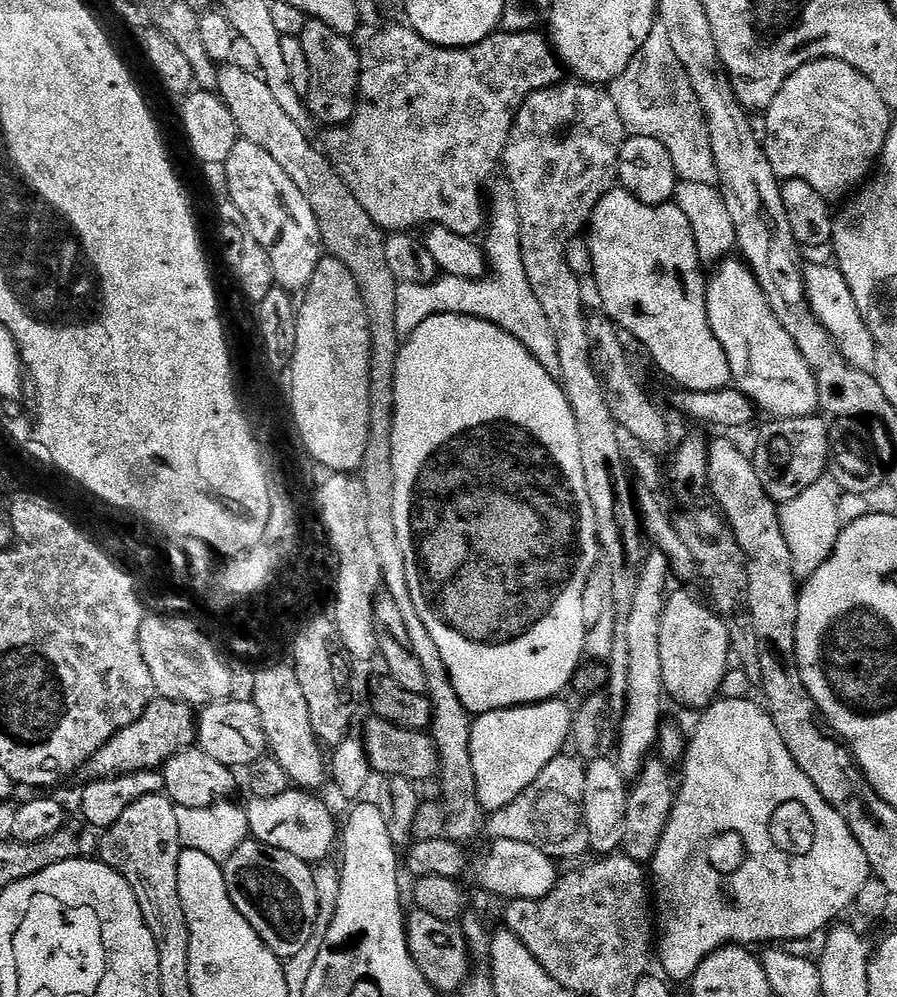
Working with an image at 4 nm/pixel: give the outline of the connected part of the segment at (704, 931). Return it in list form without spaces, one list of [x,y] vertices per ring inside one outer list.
[[[717,698],[710,707],[699,713],[700,721],[697,722],[696,729],[690,732],[682,761],[684,777],[679,777],[676,801],[668,825],[662,834],[662,842],[658,842],[658,850],[650,861],[650,884],[654,889],[654,928],[658,933],[658,960],[660,956],[660,964],[665,972],[663,975],[669,981],[691,981],[698,966],[702,966],[702,962],[711,952],[717,952],[720,948],[784,942],[780,940],[804,940],[815,932],[823,933],[829,925],[843,917],[840,915],[848,907],[851,909],[855,905],[859,891],[870,877],[868,859],[866,854],[862,854],[862,846],[858,846],[858,838],[850,834],[850,826],[846,826],[838,810],[831,808],[826,798],[818,794],[818,786],[814,786],[814,782],[810,782],[810,778],[802,774],[798,762],[794,762],[794,754],[786,750],[786,742],[782,742],[782,734],[778,734],[778,726],[774,726],[772,715],[761,705],[759,708],[754,700]]]

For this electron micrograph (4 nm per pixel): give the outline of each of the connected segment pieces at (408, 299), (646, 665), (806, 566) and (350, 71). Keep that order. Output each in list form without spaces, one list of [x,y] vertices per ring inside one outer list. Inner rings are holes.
[[[503,186],[496,192],[496,201],[490,204],[490,220],[487,229],[488,244],[486,256],[496,269],[483,280],[467,280],[457,276],[441,275],[432,284],[414,285],[397,283],[398,310],[396,311],[396,328],[401,337],[407,338],[426,318],[431,316],[477,316],[479,320],[489,320],[494,326],[506,330],[513,336],[538,363],[552,370],[559,365],[558,338],[550,326],[550,318],[546,318],[546,310],[542,310],[542,302],[538,302],[538,294],[530,286],[526,278],[526,270],[522,262],[520,249],[520,219],[516,198],[511,187]]]
[[[652,550],[645,555],[644,564],[640,568],[638,578],[638,591],[634,593],[634,606],[630,606],[630,618],[622,622],[622,635],[626,638],[626,648],[630,650],[630,674],[628,675],[628,694],[626,703],[622,708],[622,715],[619,717],[620,739],[616,741],[614,759],[618,770],[624,779],[634,782],[642,774],[644,763],[657,751],[660,739],[660,726],[665,719],[664,700],[666,693],[662,682],[662,614],[668,605],[668,576],[670,577],[670,565],[666,554],[659,550]]]
[[[825,474],[821,480],[814,482],[814,486],[809,486],[803,494],[798,494],[798,498],[779,505],[780,525],[794,558],[797,581],[803,582],[811,578],[814,570],[818,570],[818,566],[822,566],[822,562],[830,558],[842,527],[840,496],[842,497],[840,485],[831,475]]]
[[[309,19],[306,30],[299,36],[306,62],[310,66],[312,80],[308,84],[306,103],[309,112],[317,121],[327,126],[343,126],[352,119],[358,107],[360,91],[360,58],[361,53],[352,45],[347,36],[338,34],[326,22]]]

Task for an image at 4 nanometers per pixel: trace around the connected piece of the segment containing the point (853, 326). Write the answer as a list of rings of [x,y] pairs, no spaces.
[[[808,264],[806,268],[806,287],[808,302],[812,306],[813,314],[820,319],[820,324],[836,340],[836,345],[842,354],[854,367],[863,372],[875,373],[876,370],[876,343],[858,310],[858,302],[840,273],[839,267],[832,264]]]

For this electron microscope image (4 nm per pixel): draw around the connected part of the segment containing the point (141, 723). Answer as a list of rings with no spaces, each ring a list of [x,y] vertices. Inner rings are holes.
[[[153,698],[150,706],[146,706],[142,718],[138,718],[138,722],[130,722],[126,730],[114,734],[110,742],[106,742],[89,758],[83,766],[83,775],[86,774],[88,780],[105,780],[111,776],[125,776],[131,772],[163,769],[168,759],[197,743],[197,723],[198,716],[193,705]]]

